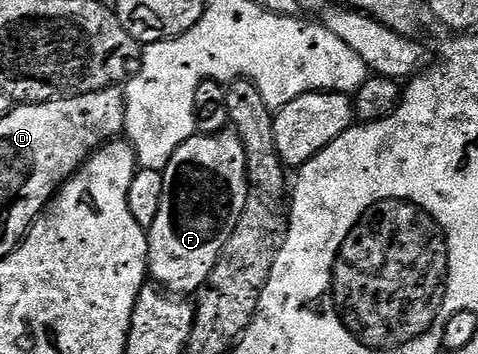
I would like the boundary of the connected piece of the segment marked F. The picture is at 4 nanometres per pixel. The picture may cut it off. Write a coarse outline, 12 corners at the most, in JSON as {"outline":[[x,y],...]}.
{"outline":[[231,128],[186,139],[147,229],[151,280],[203,289],[250,186]]}

